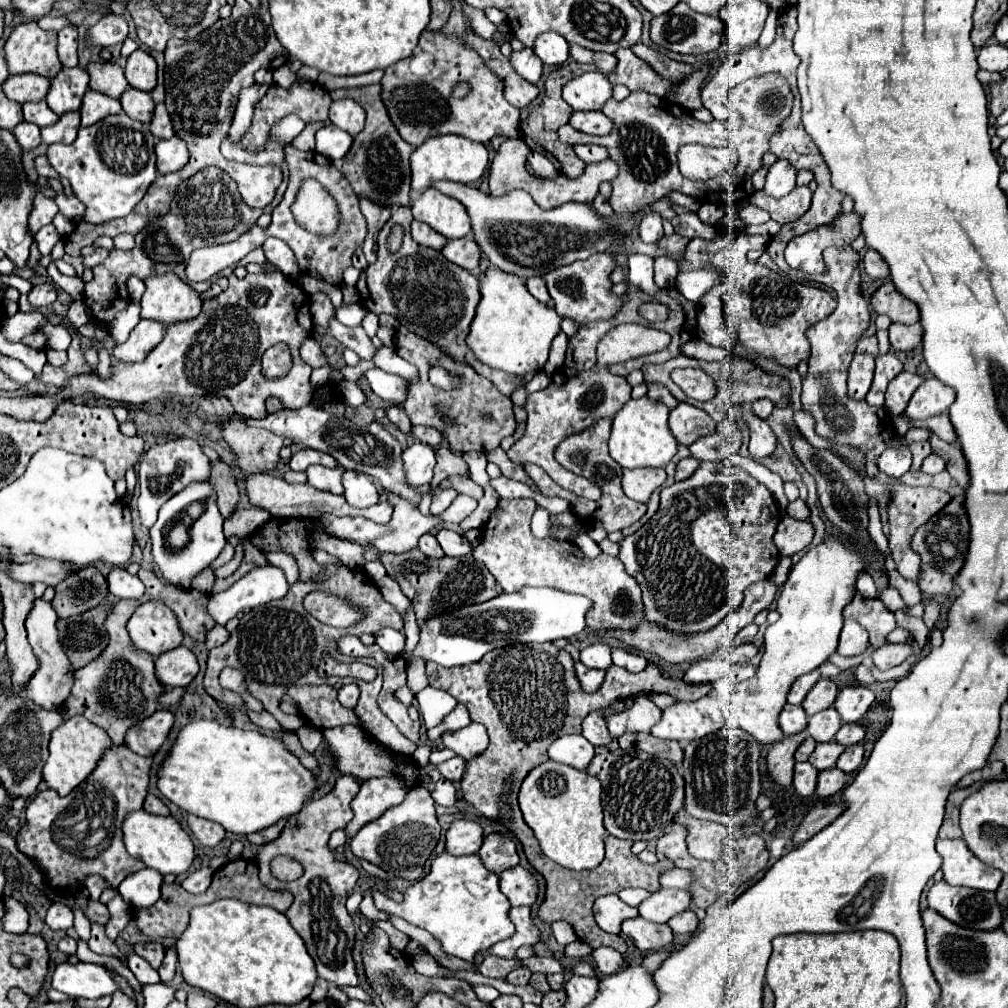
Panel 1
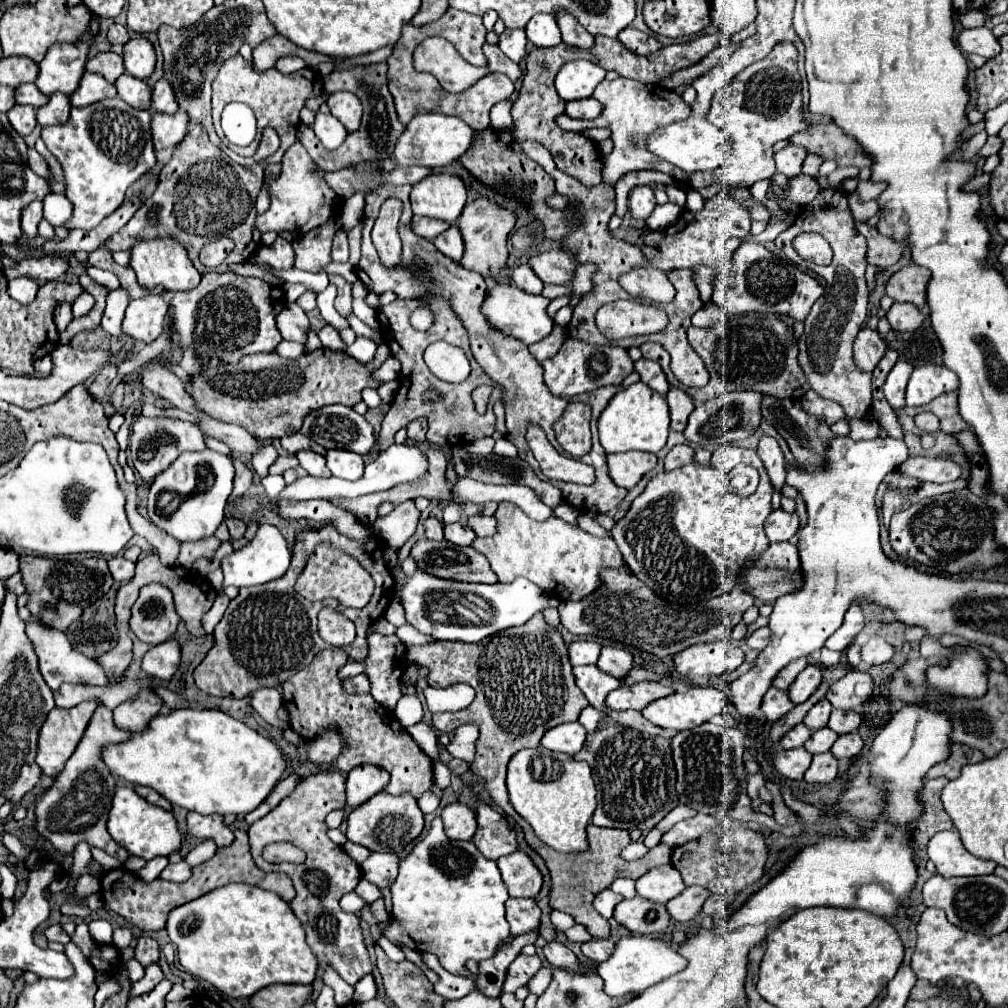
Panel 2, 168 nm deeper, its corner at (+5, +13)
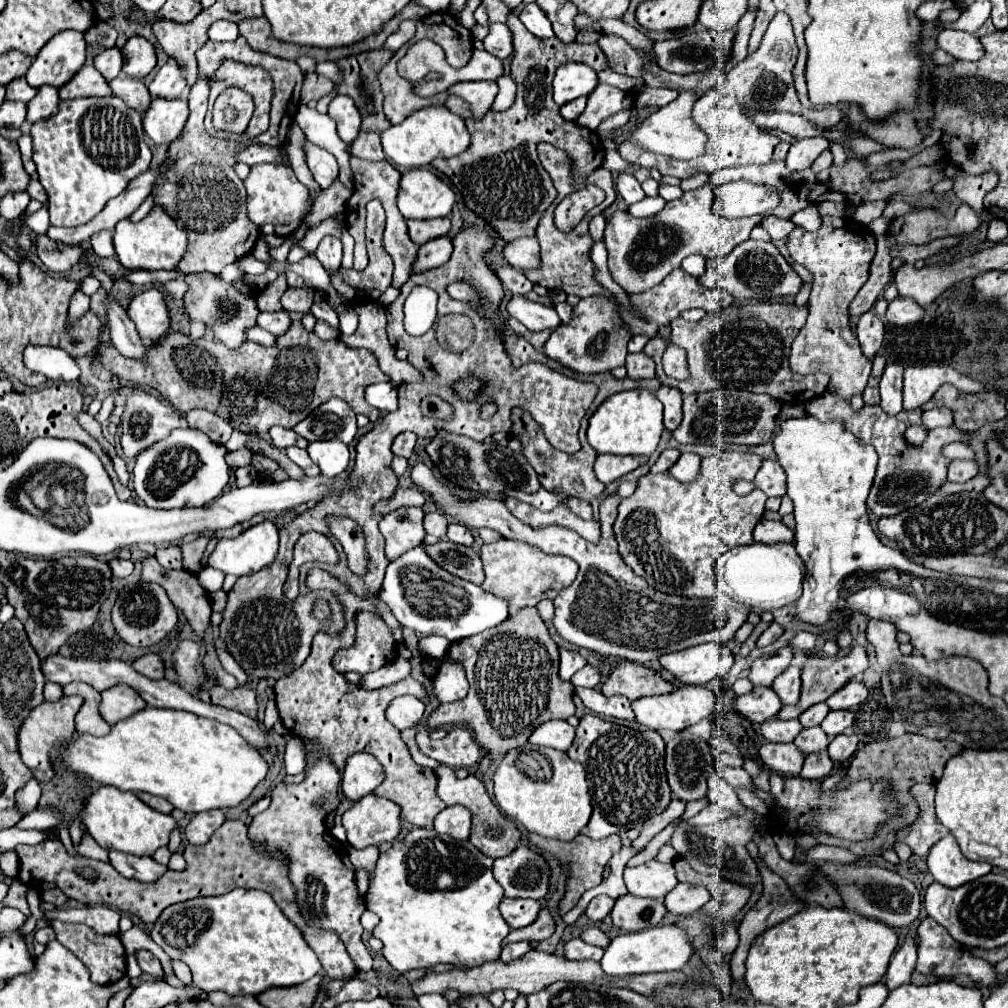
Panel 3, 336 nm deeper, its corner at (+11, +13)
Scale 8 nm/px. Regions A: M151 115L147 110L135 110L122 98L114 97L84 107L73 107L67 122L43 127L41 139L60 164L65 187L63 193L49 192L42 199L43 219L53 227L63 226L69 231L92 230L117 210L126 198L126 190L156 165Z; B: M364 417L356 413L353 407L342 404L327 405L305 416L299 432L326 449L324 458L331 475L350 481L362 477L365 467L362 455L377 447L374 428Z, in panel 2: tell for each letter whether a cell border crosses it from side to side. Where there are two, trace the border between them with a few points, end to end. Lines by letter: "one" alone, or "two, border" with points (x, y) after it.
A: two, border (63, 193), (72, 206), (71, 215), (64, 225)
B: two, border (326, 450), (337, 447), (350, 449), (361, 455)

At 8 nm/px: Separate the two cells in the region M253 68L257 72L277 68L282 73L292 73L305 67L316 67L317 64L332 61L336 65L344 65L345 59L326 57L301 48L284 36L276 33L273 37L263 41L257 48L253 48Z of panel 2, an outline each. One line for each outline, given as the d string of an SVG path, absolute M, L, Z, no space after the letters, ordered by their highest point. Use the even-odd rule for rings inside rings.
M276 33L273 37L263 41L257 48L253 48L253 68L257 72L269 70L275 66L279 58L283 57L300 57L307 67L316 67L317 64L326 61L332 61L336 65L344 65L345 63L343 58L326 57L326 55L301 48Z
M283 57L276 61L275 68L282 73L292 73L307 67L304 60L300 57Z

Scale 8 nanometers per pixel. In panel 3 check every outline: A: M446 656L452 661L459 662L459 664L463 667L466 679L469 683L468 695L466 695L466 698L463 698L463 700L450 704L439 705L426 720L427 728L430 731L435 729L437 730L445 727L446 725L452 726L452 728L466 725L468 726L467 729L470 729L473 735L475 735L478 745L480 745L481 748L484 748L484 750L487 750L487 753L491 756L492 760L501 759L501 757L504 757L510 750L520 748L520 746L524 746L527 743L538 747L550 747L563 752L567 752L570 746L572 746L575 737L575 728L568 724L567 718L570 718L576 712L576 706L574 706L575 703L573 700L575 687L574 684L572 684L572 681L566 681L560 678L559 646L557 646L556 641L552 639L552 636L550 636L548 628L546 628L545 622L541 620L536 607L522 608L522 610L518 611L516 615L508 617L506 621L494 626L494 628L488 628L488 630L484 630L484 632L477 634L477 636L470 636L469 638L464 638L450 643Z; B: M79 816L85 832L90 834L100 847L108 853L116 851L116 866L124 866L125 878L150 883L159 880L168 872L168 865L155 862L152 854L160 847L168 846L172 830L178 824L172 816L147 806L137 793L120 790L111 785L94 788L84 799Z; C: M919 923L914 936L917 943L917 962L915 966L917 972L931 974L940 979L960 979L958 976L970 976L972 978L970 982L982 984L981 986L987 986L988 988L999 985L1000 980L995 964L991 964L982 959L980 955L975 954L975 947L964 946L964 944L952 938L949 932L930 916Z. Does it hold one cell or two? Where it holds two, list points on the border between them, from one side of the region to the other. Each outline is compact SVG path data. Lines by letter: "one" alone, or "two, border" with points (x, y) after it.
A: two, border (566, 720), (552, 719), (546, 721), (530, 735), (529, 742)
B: two, border (116, 851), (124, 851), (136, 856), (149, 855), (151, 857)
C: one

